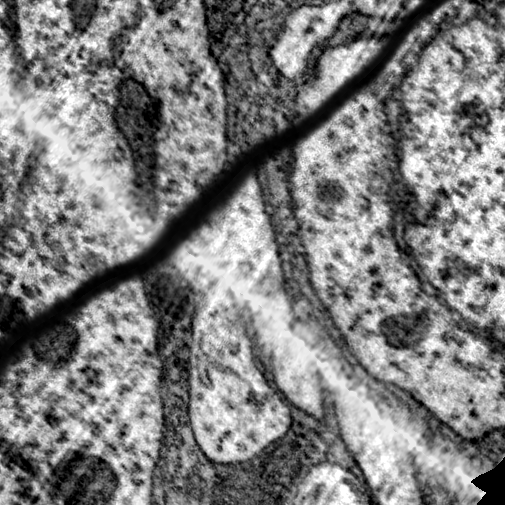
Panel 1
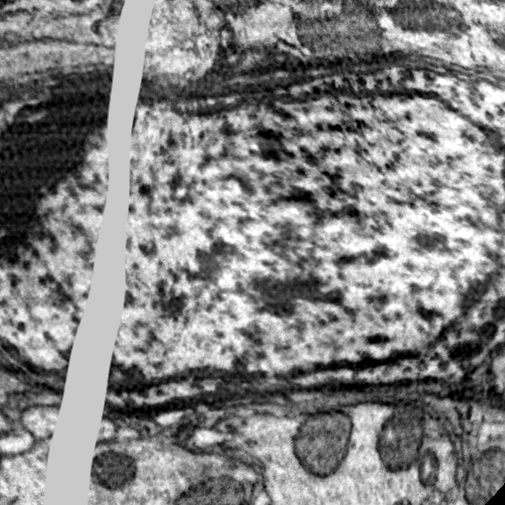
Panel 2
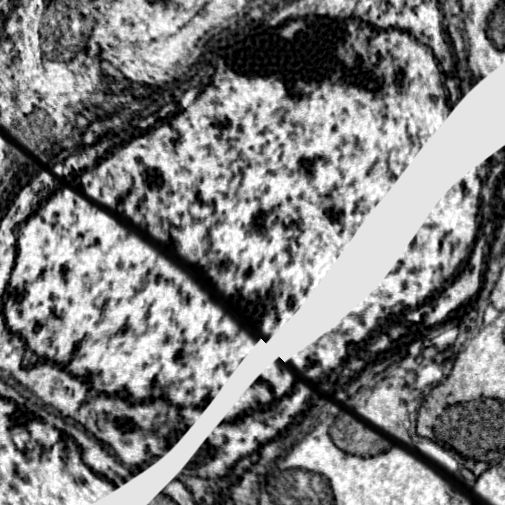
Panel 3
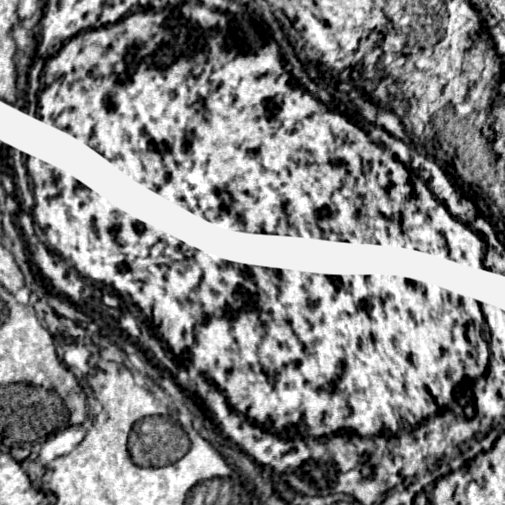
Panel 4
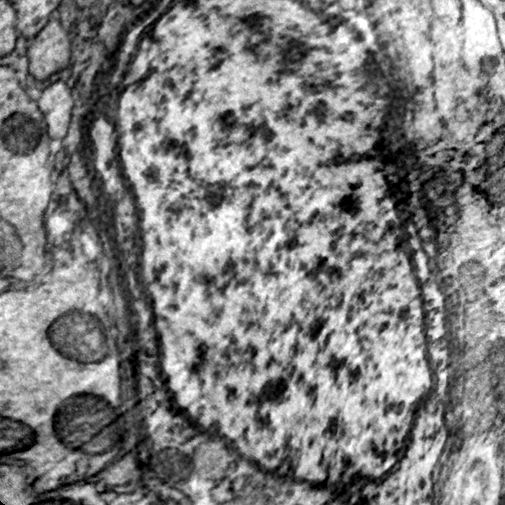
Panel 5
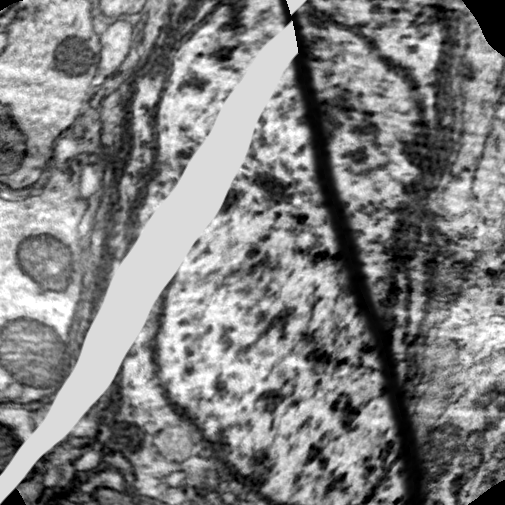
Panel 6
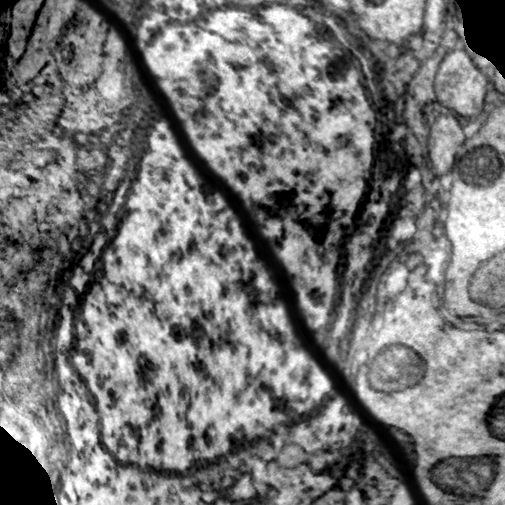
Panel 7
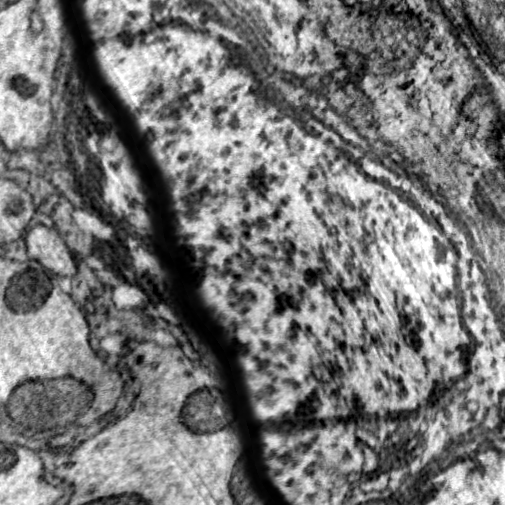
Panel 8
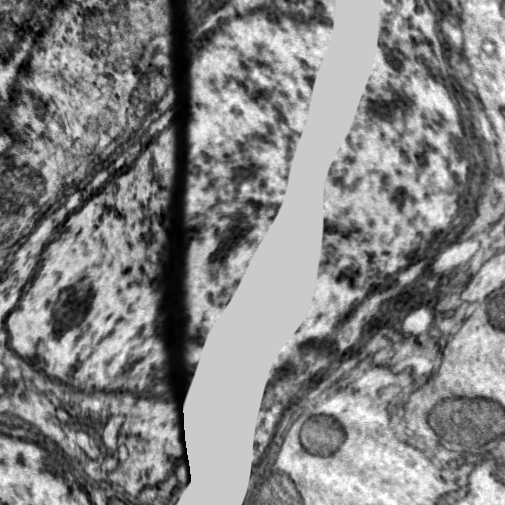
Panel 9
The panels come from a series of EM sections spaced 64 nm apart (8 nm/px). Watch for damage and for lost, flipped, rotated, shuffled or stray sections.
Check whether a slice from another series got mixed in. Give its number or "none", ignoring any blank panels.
1

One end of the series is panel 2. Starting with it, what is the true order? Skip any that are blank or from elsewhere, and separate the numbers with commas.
2, 3, 4, 5, 6, 7, 8, 9

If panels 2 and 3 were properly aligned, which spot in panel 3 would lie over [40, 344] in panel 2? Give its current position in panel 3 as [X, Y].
[464, 212]

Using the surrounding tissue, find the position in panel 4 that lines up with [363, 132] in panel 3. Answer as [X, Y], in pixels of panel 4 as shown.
[125, 122]

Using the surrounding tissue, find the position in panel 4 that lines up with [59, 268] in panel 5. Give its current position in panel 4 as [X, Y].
[103, 395]

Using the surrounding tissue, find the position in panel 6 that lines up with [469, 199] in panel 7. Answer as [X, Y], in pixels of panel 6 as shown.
[67, 91]

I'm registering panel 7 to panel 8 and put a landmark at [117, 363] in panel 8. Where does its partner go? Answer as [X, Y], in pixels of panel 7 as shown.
[440, 282]

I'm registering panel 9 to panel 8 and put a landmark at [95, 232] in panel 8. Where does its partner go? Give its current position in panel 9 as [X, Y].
[457, 257]

